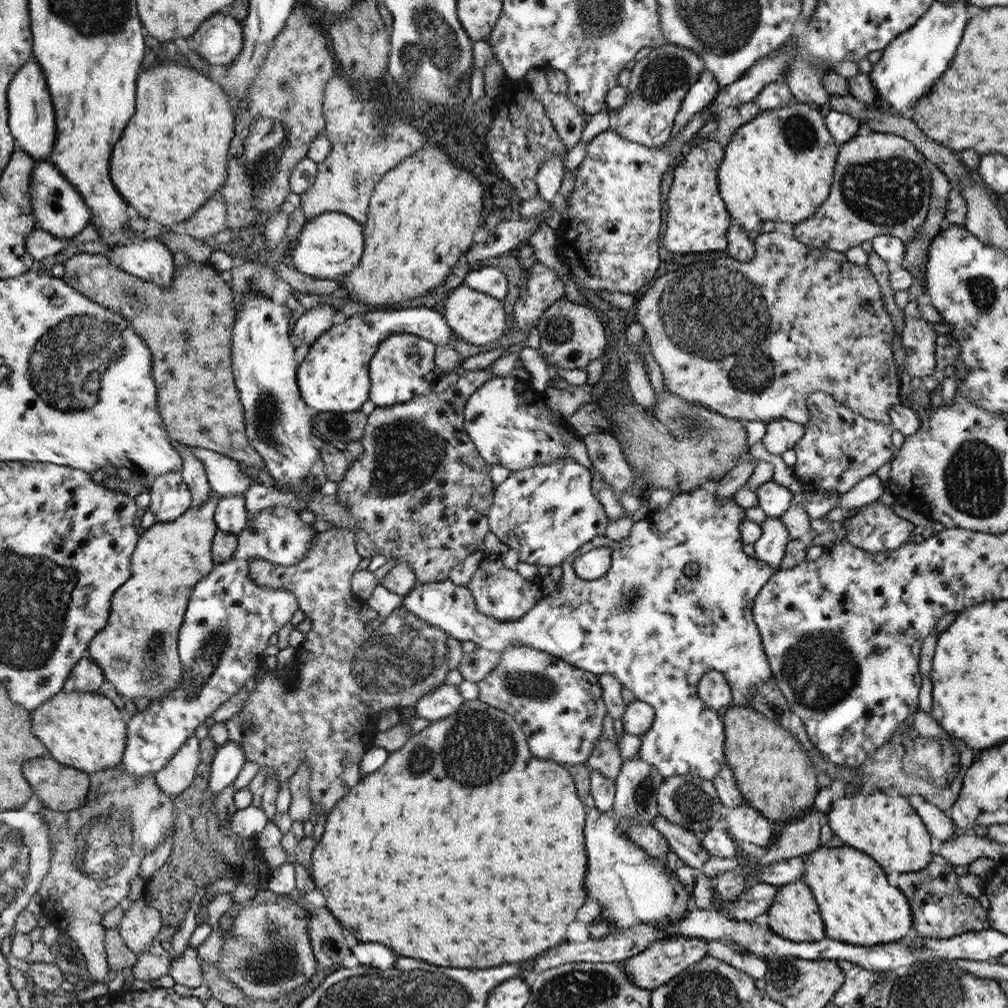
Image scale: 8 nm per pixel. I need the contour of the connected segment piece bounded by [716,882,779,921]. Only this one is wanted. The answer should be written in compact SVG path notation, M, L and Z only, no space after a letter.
M756 882L730 903L717 900L716 909L728 918L752 921L767 912L778 889L778 885Z

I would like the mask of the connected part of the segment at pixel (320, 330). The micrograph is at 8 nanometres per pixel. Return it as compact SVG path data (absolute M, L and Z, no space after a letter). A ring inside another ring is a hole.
M320 304L314 309L308 309L294 324L294 336L308 347L320 337L333 323L336 311L330 305Z

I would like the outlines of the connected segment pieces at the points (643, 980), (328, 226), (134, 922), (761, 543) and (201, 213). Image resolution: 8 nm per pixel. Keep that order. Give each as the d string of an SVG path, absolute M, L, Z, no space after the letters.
M668 935L660 940L655 940L642 952L622 962L627 975L639 986L648 990L654 990L659 986L672 981L678 974L684 973L689 966L701 962L708 956L708 943L698 937L685 937L680 935Z
M330 212L323 213L308 220L300 238L296 240L296 248L292 250L294 269L314 279L340 281L358 269L365 251L365 232L363 224L349 215Z
M146 900L132 901L131 907L124 913L119 927L123 943L137 956L146 952L160 932L162 921L156 907L146 906Z
M768 516L761 523L761 529L760 538L754 542L754 558L762 559L777 570L782 566L785 548L790 539L788 529L782 519Z
M219 194L211 197L197 213L184 222L186 235L208 239L226 229L226 208Z

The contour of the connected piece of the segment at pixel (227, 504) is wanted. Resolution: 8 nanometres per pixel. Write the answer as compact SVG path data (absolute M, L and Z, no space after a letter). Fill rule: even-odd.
M235 494L234 496L221 497L221 502L217 506L215 522L222 532L235 535L242 533L246 526L246 509L244 496Z

